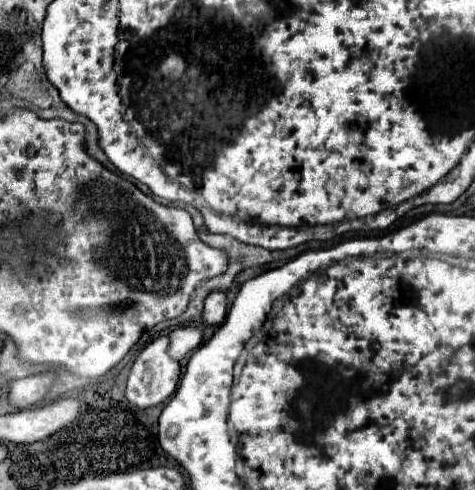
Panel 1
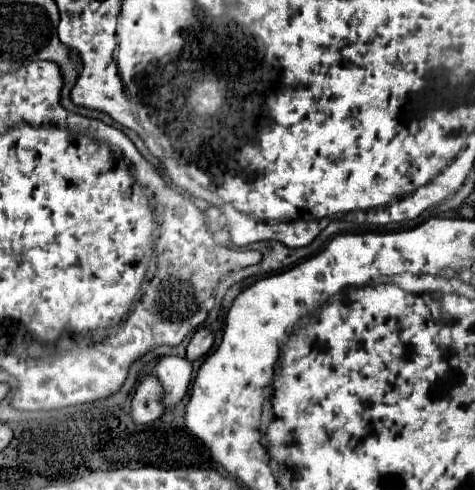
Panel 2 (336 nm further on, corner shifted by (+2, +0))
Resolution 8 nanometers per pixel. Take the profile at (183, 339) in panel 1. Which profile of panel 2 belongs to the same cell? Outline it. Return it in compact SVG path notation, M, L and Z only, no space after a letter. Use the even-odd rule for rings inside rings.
M164 356L156 364L156 374L164 386L164 406L174 406L188 392L192 364L180 356Z

